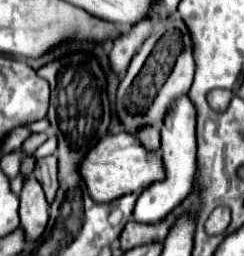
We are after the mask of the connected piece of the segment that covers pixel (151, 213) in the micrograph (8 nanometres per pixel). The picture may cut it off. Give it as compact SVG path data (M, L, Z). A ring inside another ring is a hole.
M184 95L180 97L180 101L176 101L176 105L172 105L162 127L160 155L162 155L162 165L164 165L164 179L154 181L152 185L144 189L144 193L140 193L136 201L136 209L134 209L136 221L152 223L152 221L164 219L192 191L194 173L196 173L196 133L194 131L196 131L196 111L190 105L188 95Z

